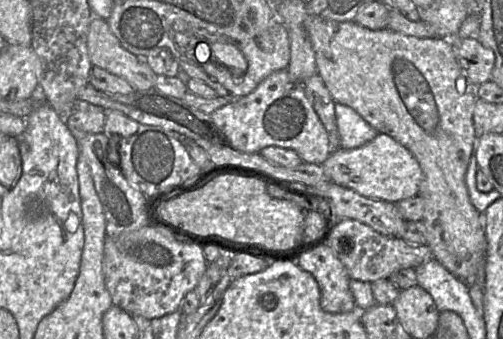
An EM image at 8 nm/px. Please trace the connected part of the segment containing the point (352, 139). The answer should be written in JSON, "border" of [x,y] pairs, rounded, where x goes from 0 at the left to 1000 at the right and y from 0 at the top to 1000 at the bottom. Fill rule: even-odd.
{"border":[[[666,301],[664,322],[676,404],[676,437],[716,434],[751,398],[753,389],[698,316]]]}

